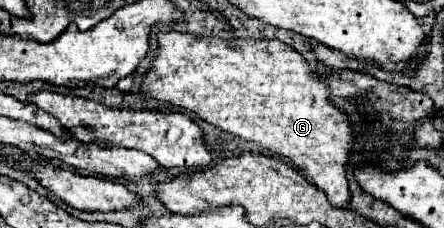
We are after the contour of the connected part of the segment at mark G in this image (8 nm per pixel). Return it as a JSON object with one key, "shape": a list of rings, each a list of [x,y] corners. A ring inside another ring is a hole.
{"shape":[[[158,32],[156,58],[142,78],[142,94],[152,96],[160,102],[180,106],[188,112],[198,114],[208,124],[226,130],[242,140],[256,142],[290,160],[296,168],[304,170],[314,184],[326,194],[326,198],[336,208],[348,208],[348,180],[346,164],[354,142],[352,124],[348,116],[342,114],[328,100],[328,88],[322,78],[318,78],[304,58],[280,40],[222,40],[222,38],[202,38],[190,32]]]}

